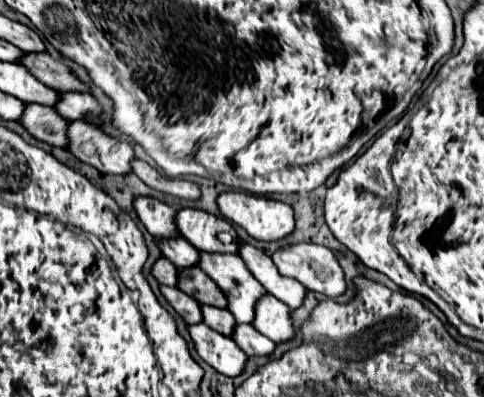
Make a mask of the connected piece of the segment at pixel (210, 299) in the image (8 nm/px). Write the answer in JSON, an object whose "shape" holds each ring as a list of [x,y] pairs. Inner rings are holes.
{"shape":[[[198,266],[196,268],[186,268],[180,272],[178,288],[198,300],[200,304],[216,306],[216,308],[228,308],[228,300],[224,292],[220,292],[220,286]]]}

